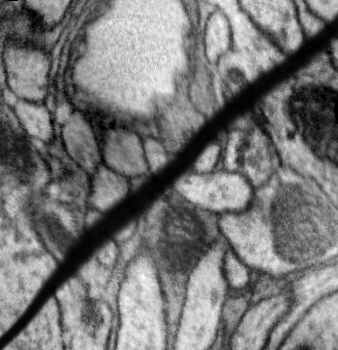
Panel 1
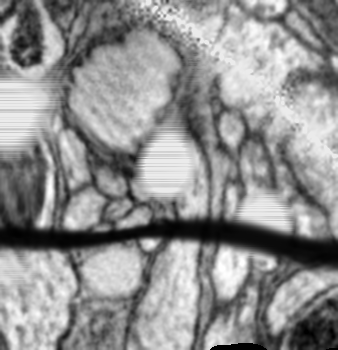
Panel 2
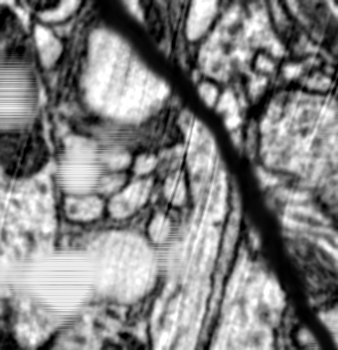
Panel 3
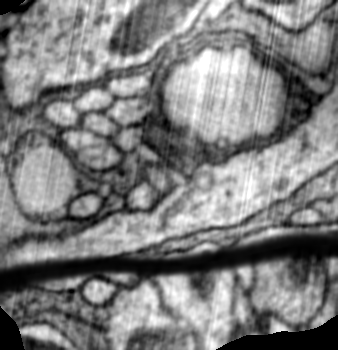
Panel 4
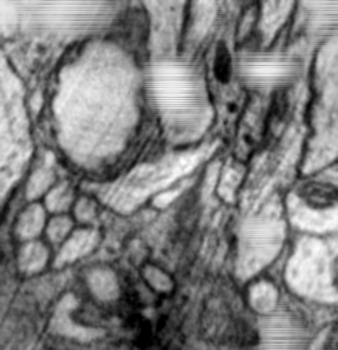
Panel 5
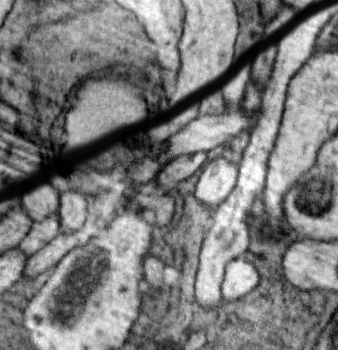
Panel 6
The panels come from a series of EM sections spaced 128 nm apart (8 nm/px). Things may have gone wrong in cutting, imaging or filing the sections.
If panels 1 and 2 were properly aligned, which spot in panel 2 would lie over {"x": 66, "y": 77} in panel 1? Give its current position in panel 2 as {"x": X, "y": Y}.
{"x": 67, "y": 86}

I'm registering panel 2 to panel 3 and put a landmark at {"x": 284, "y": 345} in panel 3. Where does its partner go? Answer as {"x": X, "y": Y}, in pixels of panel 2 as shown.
{"x": 269, "y": 321}

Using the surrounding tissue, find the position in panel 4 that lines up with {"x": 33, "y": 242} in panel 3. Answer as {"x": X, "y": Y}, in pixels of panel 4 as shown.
{"x": 29, "y": 94}

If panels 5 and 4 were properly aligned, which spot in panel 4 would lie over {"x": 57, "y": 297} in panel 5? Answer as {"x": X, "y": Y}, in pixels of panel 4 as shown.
{"x": 15, "y": 138}

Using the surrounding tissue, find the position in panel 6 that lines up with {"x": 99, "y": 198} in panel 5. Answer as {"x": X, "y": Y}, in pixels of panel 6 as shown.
{"x": 96, "y": 180}

